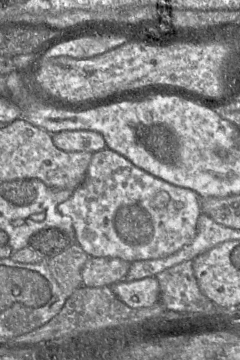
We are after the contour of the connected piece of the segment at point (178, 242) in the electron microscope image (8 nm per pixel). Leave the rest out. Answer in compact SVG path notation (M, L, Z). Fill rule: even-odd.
M107 147L93 153L85 180L57 209L72 219L76 242L90 257L117 257L130 263L165 257L188 245L195 237L201 214L197 193L151 175Z

